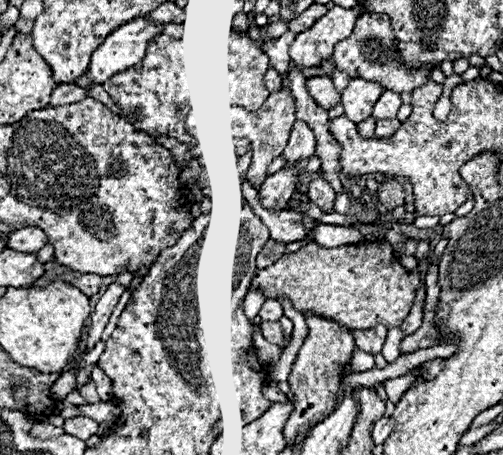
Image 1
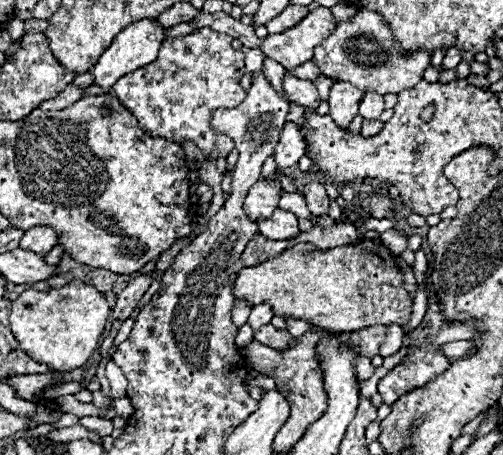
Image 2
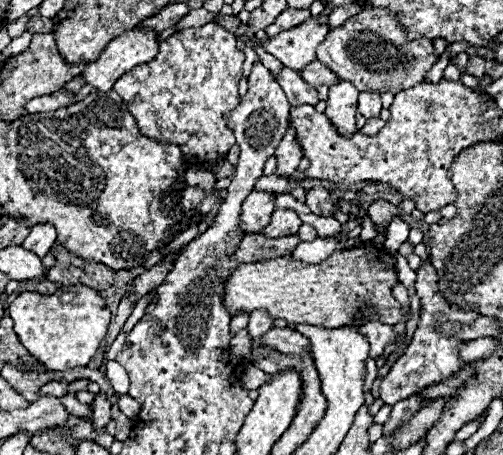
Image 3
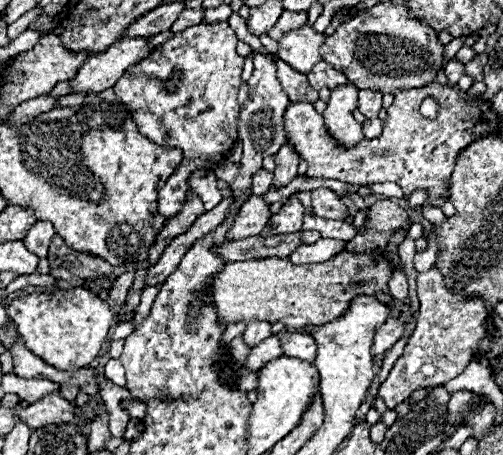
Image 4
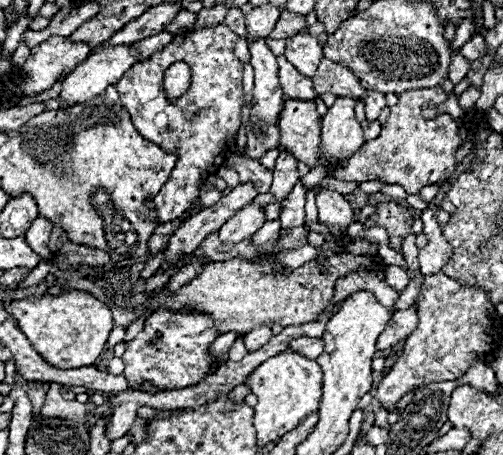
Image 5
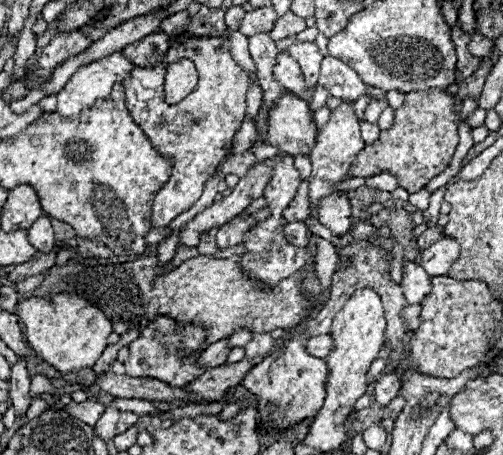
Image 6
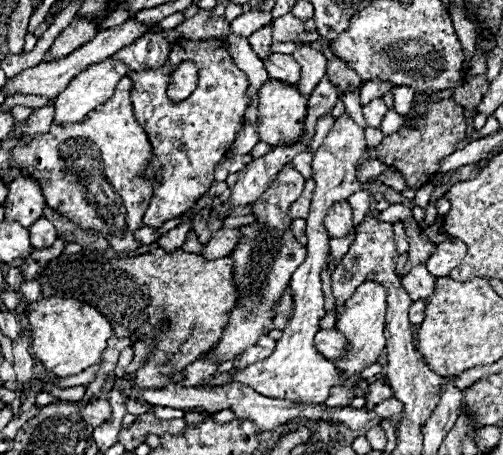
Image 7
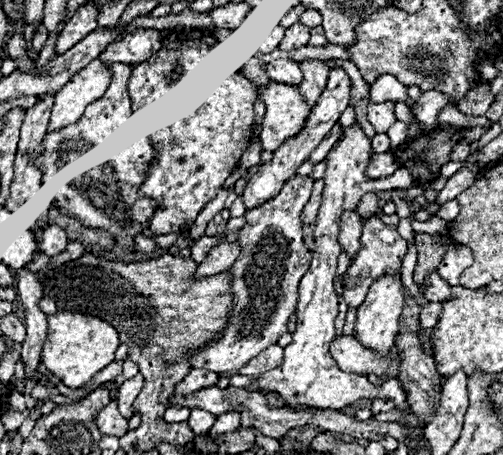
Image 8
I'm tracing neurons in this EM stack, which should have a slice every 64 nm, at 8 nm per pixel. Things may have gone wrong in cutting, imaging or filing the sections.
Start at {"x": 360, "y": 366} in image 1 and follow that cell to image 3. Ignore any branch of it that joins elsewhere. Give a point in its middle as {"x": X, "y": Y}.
{"x": 372, "y": 367}

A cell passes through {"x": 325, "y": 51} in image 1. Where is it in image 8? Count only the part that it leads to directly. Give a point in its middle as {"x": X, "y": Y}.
{"x": 314, "y": 82}

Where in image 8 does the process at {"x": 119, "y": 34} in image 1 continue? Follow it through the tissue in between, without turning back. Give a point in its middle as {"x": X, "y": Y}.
{"x": 88, "y": 85}

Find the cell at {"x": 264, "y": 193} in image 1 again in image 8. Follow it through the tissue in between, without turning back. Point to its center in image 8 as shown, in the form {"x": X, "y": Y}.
{"x": 220, "y": 260}

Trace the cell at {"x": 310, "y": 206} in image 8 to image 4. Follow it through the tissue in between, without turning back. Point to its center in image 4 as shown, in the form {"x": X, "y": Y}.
{"x": 290, "y": 219}

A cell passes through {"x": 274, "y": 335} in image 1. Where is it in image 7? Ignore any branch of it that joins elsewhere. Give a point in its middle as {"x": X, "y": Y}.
{"x": 331, "y": 343}

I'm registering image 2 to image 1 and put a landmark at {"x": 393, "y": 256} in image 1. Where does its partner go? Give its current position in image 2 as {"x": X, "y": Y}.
{"x": 387, "y": 256}

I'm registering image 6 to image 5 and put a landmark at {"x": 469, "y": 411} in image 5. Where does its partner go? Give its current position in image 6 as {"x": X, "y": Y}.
{"x": 469, "y": 411}

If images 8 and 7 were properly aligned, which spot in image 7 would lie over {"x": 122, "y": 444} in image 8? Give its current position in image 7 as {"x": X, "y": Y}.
{"x": 118, "y": 440}

